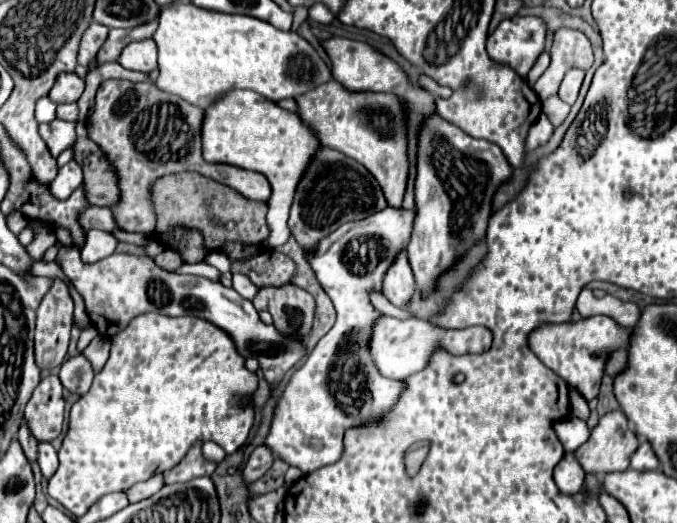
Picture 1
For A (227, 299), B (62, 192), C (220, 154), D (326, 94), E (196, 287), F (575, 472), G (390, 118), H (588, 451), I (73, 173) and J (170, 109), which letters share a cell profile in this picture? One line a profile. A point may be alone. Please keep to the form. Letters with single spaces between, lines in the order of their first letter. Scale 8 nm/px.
A E
B I
C
D G
F
H
J

